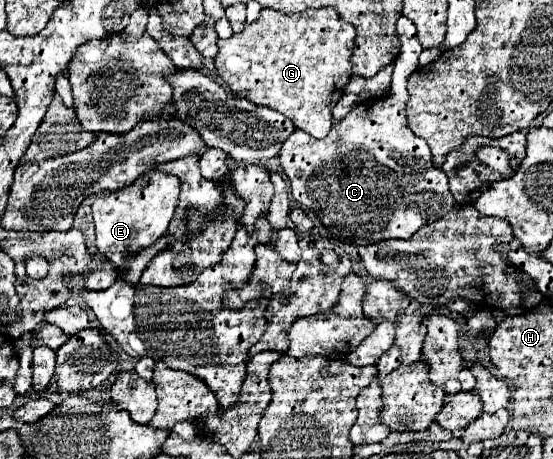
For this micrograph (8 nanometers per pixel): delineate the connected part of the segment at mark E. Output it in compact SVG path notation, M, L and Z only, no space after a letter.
M158 164L150 166L142 178L136 178L132 186L124 186L110 194L100 194L92 204L92 218L96 226L96 246L116 268L126 270L124 254L138 252L152 246L168 228L178 206L180 180L172 174L158 170Z

